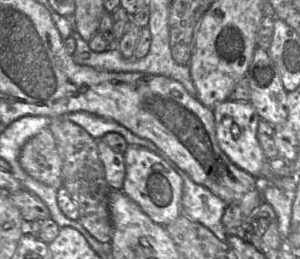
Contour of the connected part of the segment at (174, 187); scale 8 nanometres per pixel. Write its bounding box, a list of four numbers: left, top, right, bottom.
[121,145,182,226]

